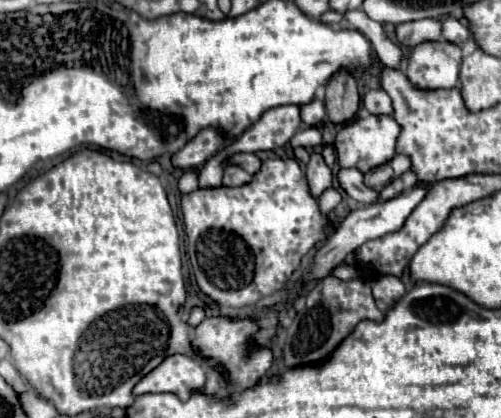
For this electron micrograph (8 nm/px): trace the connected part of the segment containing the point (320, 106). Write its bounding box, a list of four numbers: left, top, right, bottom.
[309,98,327,126]

